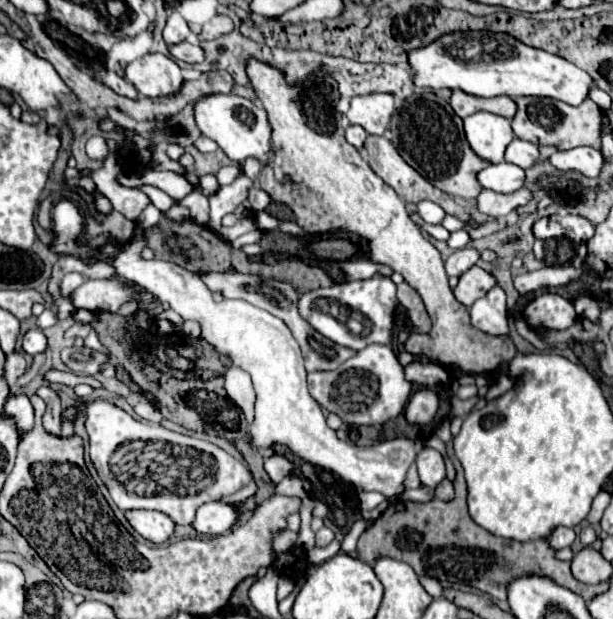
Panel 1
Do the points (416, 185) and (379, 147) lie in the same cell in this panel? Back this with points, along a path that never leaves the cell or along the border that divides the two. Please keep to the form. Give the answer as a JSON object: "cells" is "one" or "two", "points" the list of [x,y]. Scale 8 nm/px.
{"cells":"one","points":[[419,183]]}

